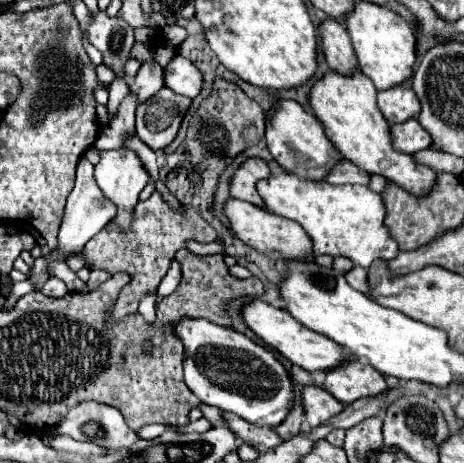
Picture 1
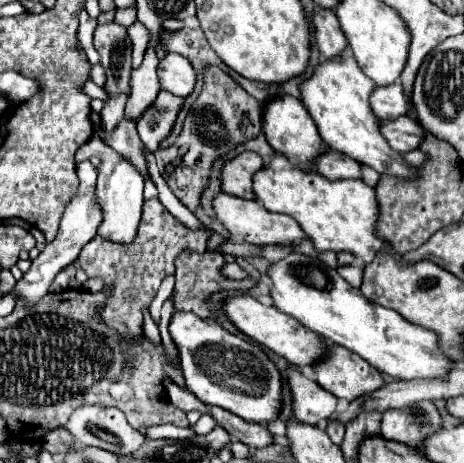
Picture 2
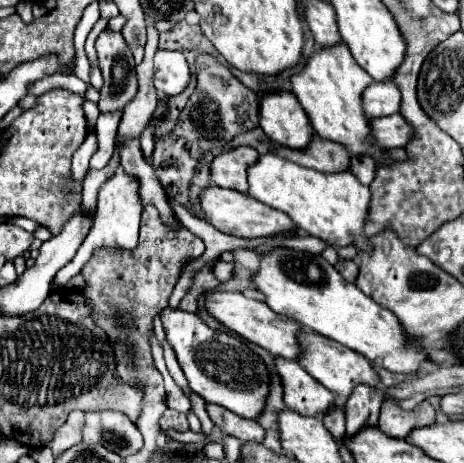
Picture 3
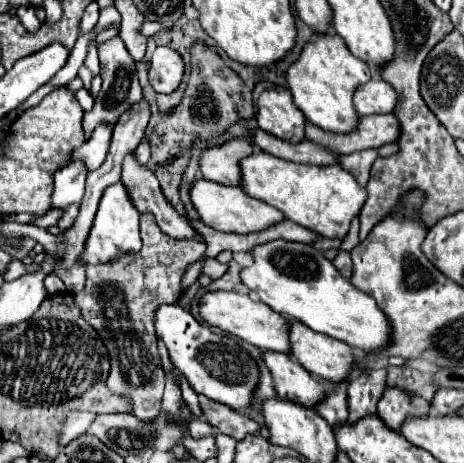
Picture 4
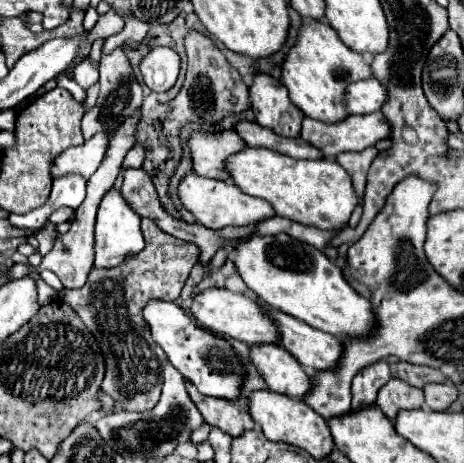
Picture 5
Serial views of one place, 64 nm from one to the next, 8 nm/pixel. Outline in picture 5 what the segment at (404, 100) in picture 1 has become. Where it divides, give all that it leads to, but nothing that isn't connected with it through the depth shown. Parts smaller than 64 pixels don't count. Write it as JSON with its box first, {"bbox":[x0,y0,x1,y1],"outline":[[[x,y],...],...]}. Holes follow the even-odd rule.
{"bbox":[344,78,386,114],"outline":[[[376,78],[354,82],[344,92],[344,104],[346,104],[350,114],[376,112],[376,110],[382,108],[382,104],[386,100],[386,92],[384,90],[386,88]]]}

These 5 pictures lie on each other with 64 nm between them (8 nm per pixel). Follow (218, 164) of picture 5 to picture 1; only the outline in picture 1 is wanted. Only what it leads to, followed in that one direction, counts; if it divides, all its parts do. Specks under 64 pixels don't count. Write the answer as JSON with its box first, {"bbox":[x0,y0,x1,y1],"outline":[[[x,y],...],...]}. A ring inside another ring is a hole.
{"bbox":[230,158,270,208],"outline":[[[262,158],[244,160],[236,168],[236,172],[234,172],[232,180],[230,180],[230,196],[264,208],[262,198],[256,192],[256,182],[266,178],[266,176],[270,176],[270,168],[268,168],[266,160],[262,160]]]}

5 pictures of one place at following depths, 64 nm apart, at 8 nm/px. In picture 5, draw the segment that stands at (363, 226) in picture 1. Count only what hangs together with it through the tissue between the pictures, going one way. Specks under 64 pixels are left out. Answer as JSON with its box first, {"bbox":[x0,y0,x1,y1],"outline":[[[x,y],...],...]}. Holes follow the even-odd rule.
{"bbox":[226,146,358,230],"outline":[[[244,146],[240,152],[228,156],[226,168],[244,194],[264,198],[278,216],[306,226],[322,230],[342,228],[348,224],[350,214],[358,204],[350,176],[336,160],[292,160],[282,152],[272,152],[272,148]]]}

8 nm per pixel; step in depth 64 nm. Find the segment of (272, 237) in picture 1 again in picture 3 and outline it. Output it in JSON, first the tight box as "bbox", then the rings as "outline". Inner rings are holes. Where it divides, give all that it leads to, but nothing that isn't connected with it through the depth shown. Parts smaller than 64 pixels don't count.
{"bbox":[200,186,296,238],"outline":[[[208,186],[200,192],[200,206],[206,216],[206,220],[220,232],[232,234],[232,236],[242,236],[242,238],[258,238],[258,236],[272,236],[272,234],[282,234],[296,230],[296,224],[288,218],[288,214],[274,210],[256,198],[236,192],[236,190],[226,190],[226,188],[216,188]]]}

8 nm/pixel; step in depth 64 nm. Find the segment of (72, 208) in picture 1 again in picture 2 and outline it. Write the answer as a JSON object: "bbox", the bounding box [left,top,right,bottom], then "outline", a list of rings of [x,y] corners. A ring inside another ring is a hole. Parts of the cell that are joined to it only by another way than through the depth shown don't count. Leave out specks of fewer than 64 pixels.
{"bbox":[10,160,102,304],"outline":[[[88,160],[77,164],[77,176],[80,180],[80,188],[78,188],[78,194],[72,198],[72,202],[68,204],[64,216],[62,216],[62,222],[60,222],[60,230],[58,230],[58,236],[46,244],[46,248],[40,252],[40,256],[36,260],[32,260],[32,266],[30,270],[16,282],[14,290],[10,292],[16,302],[18,300],[24,300],[24,304],[36,304],[36,300],[42,300],[46,294],[48,294],[48,288],[54,280],[54,276],[68,264],[72,264],[78,254],[80,254],[80,248],[84,244],[88,244],[94,236],[96,236],[96,228],[102,220],[102,212],[100,212],[100,206],[96,204],[96,168]]]}

